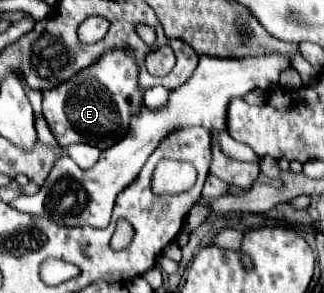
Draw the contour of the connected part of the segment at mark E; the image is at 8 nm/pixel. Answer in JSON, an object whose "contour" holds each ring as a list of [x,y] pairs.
{"contour":[[[110,51],[104,53],[90,69],[74,75],[70,81],[42,93],[42,115],[62,147],[72,143],[98,145],[108,149],[120,141],[130,125],[130,117],[142,103],[142,89],[138,85],[138,65],[132,53]]]}

